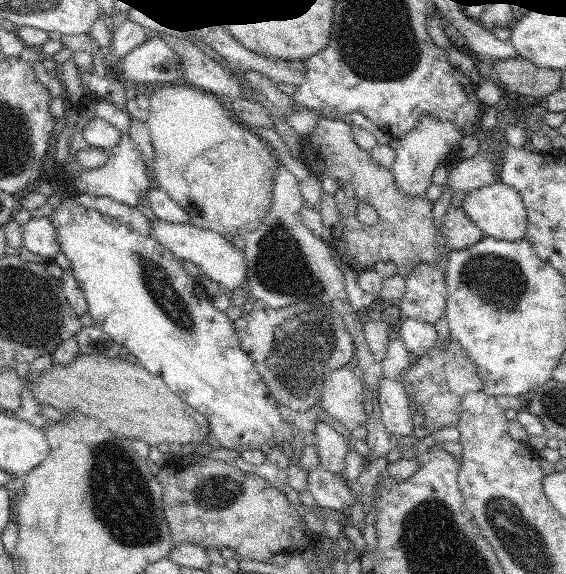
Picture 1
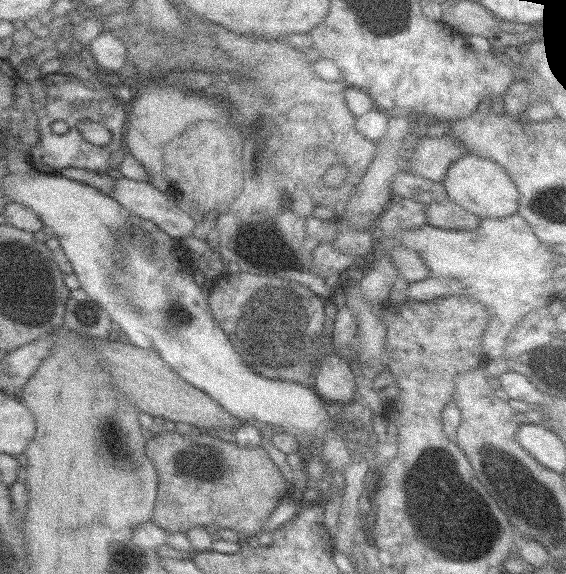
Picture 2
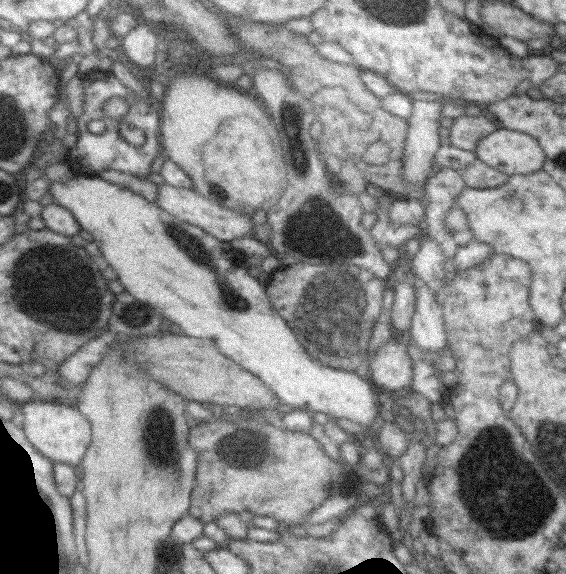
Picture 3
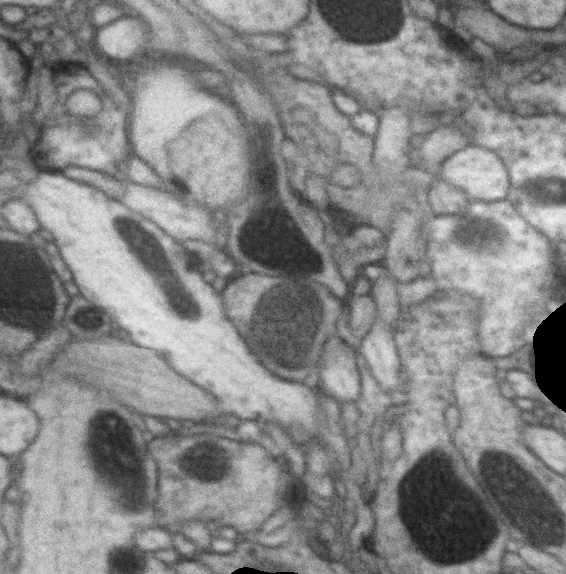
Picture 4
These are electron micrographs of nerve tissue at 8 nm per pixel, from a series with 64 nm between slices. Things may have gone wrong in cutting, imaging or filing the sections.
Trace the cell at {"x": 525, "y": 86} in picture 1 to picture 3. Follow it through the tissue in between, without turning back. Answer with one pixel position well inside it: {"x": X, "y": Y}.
{"x": 509, "y": 21}

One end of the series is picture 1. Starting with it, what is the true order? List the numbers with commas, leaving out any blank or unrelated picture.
1, 4, 3, 2

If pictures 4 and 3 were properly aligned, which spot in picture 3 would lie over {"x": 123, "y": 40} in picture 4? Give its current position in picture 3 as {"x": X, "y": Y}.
{"x": 146, "y": 44}

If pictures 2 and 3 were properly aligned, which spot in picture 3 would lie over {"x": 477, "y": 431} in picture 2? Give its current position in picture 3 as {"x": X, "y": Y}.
{"x": 533, "y": 404}

